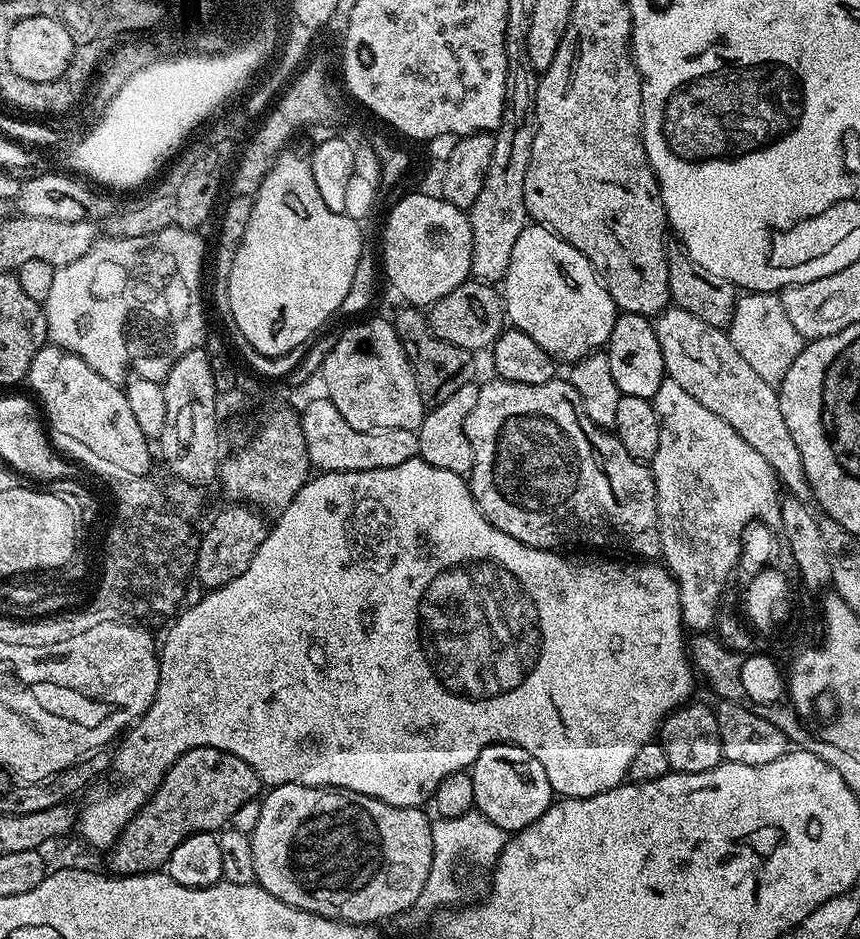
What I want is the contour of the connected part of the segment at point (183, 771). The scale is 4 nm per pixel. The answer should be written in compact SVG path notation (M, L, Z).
M191 748L177 758L175 764L164 774L160 789L149 798L147 804L140 807L135 818L120 832L120 837L110 849L113 873L121 876L143 876L146 872L163 869L168 863L170 854L190 834L195 832L211 832L223 829L231 821L234 810L242 806L242 802L250 802L261 795L262 785L258 774L242 758L217 748Z

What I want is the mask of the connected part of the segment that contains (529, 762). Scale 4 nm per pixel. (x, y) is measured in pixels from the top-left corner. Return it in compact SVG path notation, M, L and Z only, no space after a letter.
M491 744L478 754L470 769L474 782L475 811L480 812L505 834L521 832L554 803L554 793L542 762L534 754L526 754L522 746Z

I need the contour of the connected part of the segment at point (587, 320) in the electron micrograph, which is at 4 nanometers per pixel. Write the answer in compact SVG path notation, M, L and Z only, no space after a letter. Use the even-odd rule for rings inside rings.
M529 222L525 224L518 242L514 242L514 251L510 253L510 266L502 281L502 299L507 319L511 327L522 330L542 346L557 361L575 362L590 352L603 349L614 330L618 315L616 303L610 298L604 281L600 279L592 263L570 242L557 236L543 224Z

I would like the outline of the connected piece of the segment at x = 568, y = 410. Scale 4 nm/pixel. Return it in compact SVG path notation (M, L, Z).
M492 378L489 384L480 384L478 402L474 410L470 410L470 418L466 418L466 438L470 438L470 446L474 450L474 466L470 473L472 496L481 512L487 516L502 534L510 534L510 538L518 538L531 548L559 549L560 544L589 544L592 548L617 548L620 552L629 552L632 558L656 558L660 551L660 519L656 505L656 483L652 477L652 469L645 461L636 460L622 446L622 442L611 431L599 428L590 422L590 414L586 414L586 406L582 406L582 398L578 398L578 390L563 378L550 382L542 382L542 386L526 386L513 380Z

